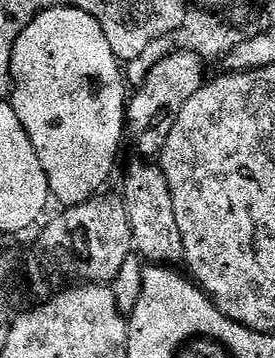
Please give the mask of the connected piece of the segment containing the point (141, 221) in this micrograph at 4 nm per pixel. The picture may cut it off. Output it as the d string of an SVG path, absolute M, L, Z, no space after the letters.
M137 158L126 168L126 192L124 199L134 231L135 249L147 261L178 266L185 261L184 238L180 238L180 226L176 222L176 206L172 206L172 190L168 178L157 163Z

